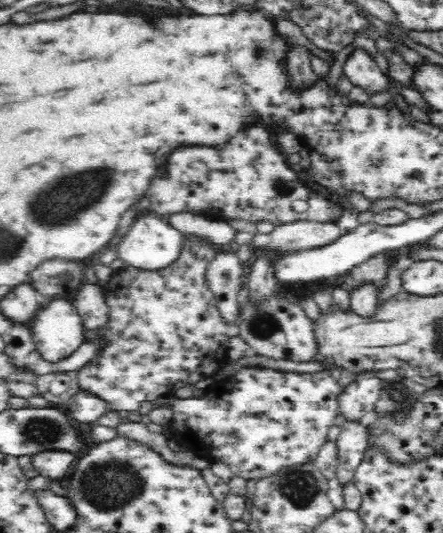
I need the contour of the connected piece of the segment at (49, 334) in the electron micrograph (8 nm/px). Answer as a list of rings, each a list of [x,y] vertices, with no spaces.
[[[55,295],[44,301],[44,305],[33,316],[31,330],[33,330],[37,351],[48,362],[57,363],[61,359],[67,358],[71,352],[77,350],[85,342],[83,319],[78,314],[73,300],[67,300],[67,298],[63,298],[63,295]]]

